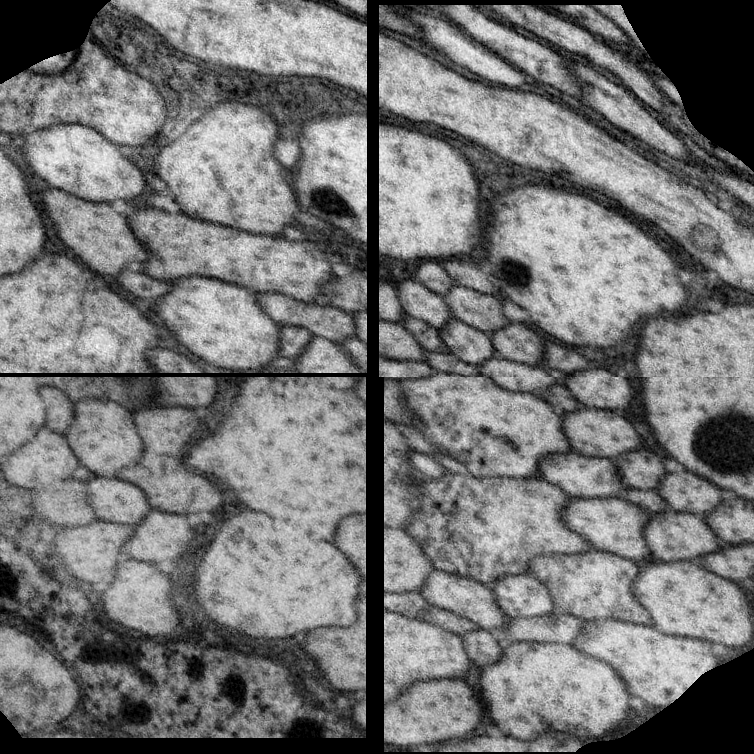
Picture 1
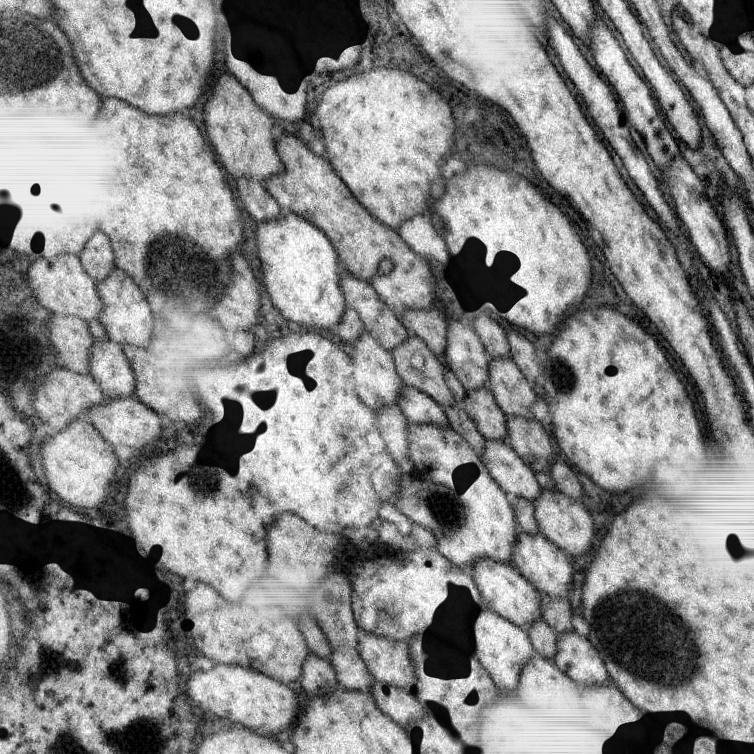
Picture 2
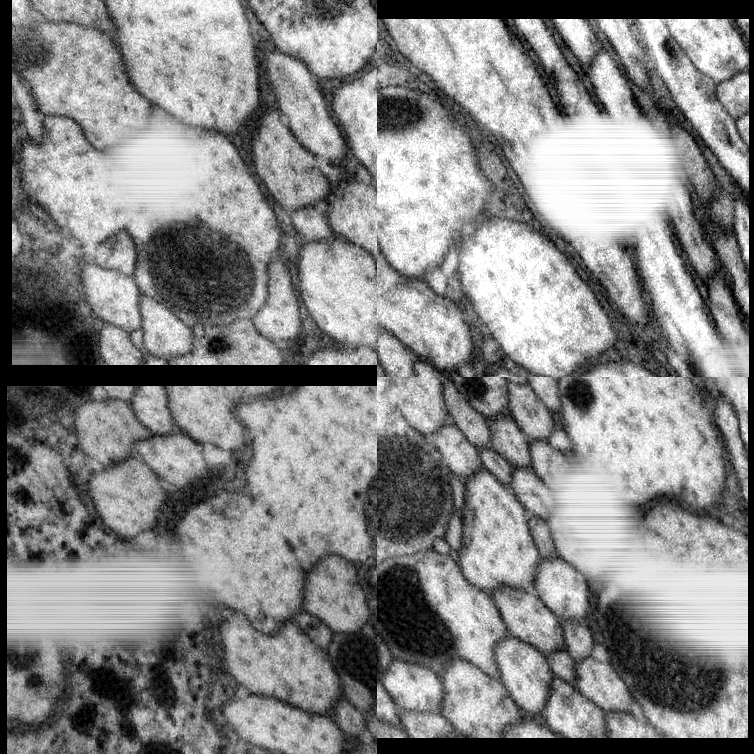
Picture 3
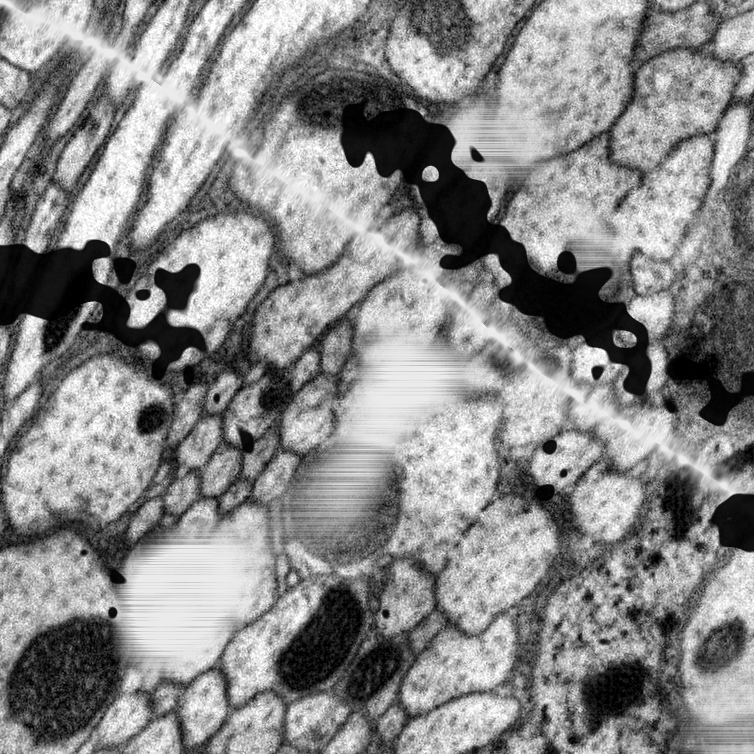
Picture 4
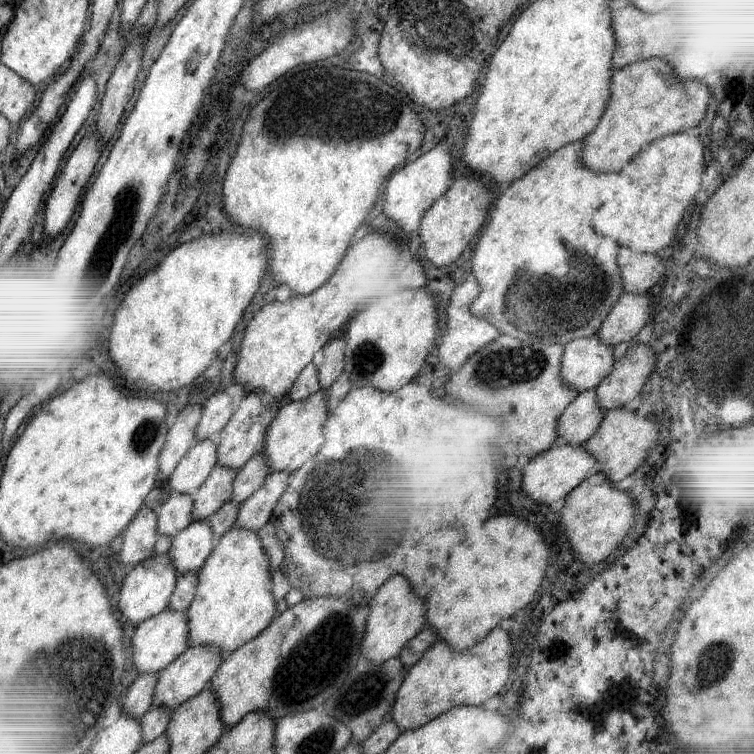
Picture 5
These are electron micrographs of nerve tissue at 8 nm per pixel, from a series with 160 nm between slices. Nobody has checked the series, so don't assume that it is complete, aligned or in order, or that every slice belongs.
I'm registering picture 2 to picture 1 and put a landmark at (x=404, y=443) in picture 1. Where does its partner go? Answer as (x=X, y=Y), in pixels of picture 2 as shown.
(x=357, y=446)

